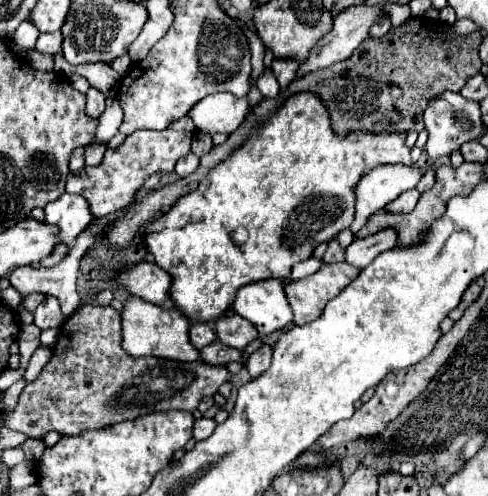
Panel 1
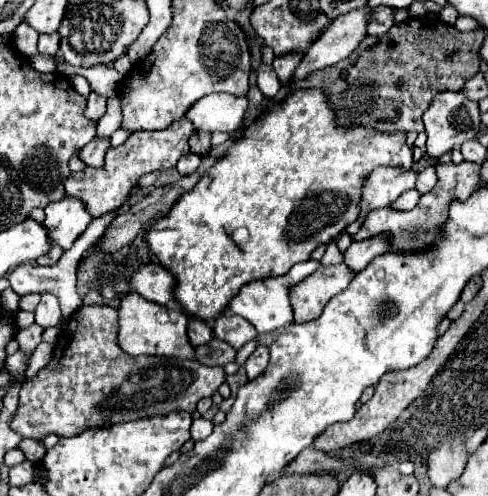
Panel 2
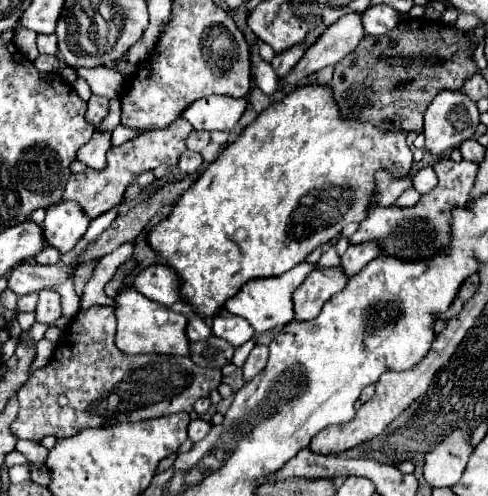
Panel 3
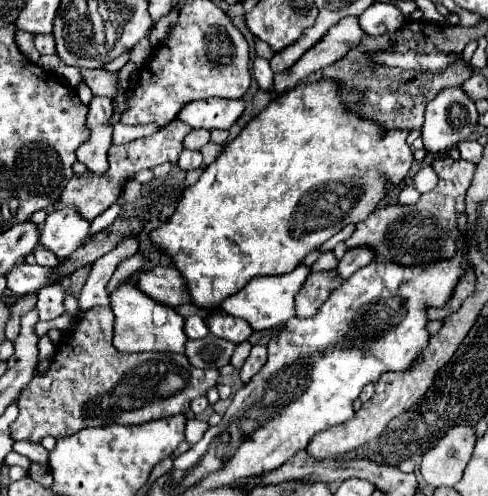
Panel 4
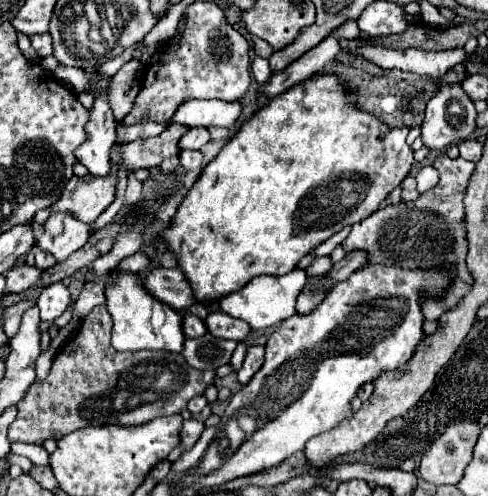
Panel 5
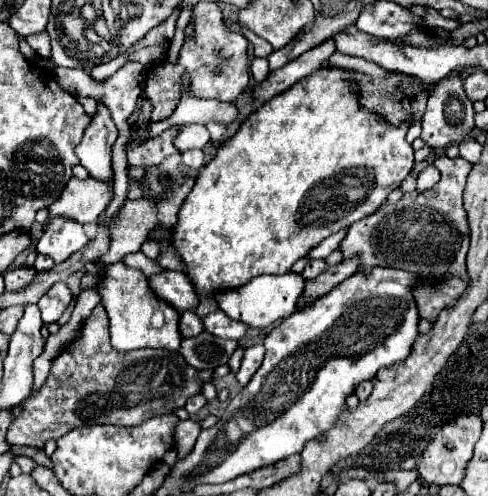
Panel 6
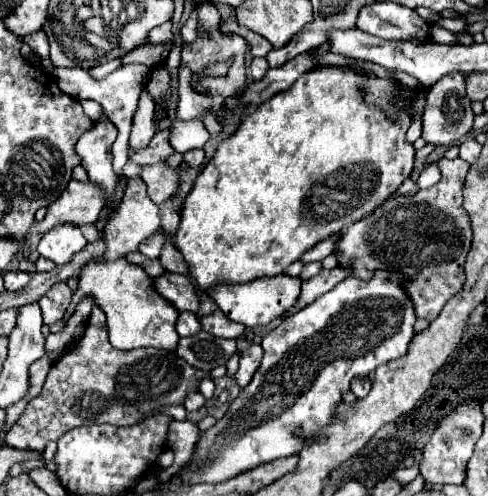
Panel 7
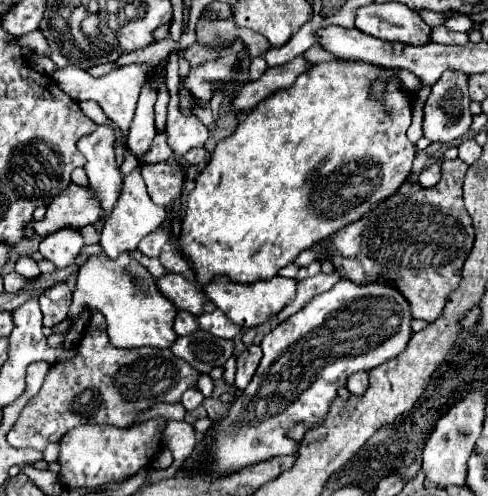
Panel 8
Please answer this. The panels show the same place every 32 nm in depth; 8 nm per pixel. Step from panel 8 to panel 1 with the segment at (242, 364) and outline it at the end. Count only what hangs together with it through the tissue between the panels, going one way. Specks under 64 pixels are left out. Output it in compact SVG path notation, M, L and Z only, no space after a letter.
M262 346L254 354L250 354L250 358L246 360L246 368L252 374L252 378L256 378L256 376L264 374L270 368L270 362L272 362L272 348Z

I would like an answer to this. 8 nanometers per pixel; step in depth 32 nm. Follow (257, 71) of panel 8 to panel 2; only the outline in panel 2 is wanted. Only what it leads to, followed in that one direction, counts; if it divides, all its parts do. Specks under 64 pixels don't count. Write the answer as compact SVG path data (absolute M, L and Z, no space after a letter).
M260 64L256 84L258 84L258 88L262 90L262 94L266 98L274 98L278 94L278 90L280 90L280 82L276 80L276 74L272 72L272 68L268 64Z

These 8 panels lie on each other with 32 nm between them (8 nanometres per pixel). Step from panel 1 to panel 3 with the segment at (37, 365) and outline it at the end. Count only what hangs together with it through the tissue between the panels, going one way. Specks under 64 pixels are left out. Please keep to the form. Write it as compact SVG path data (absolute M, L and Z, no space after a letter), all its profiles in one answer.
M40 340L38 344L36 344L36 356L34 356L34 364L32 364L32 368L30 368L30 374L34 374L36 370L40 370L40 368L44 368L48 362L50 362L50 358L52 358L52 352L54 352L54 344L50 342L50 340Z

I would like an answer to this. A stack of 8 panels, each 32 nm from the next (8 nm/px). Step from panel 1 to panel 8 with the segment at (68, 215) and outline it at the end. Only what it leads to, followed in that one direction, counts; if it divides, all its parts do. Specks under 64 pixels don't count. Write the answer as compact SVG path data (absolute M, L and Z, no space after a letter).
M60 228L48 236L42 238L40 242L40 254L54 262L56 268L64 268L74 262L76 254L82 250L84 238L80 230L76 228Z

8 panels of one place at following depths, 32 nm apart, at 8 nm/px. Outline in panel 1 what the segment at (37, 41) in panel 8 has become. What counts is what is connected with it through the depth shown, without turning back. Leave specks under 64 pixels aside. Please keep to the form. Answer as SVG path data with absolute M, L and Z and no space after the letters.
M50 32L50 34L40 34L38 42L36 42L36 50L44 52L44 54L56 54L62 50L62 32Z

